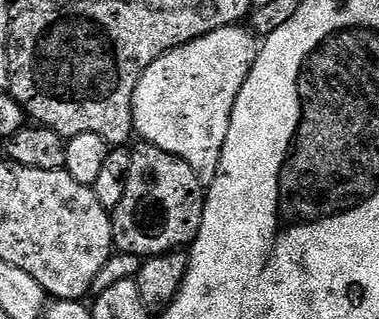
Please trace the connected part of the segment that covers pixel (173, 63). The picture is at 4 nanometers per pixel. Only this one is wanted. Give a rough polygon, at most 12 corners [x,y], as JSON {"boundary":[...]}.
{"boundary":[[215,29],[145,70],[133,129],[219,169],[258,36]]}

